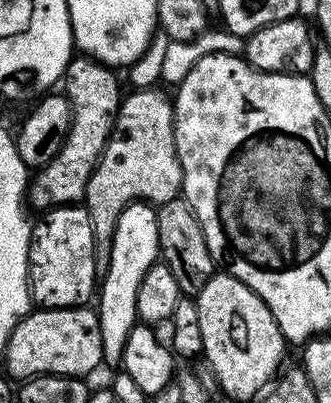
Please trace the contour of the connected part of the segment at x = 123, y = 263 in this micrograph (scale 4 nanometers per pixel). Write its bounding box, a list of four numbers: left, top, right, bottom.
[96,201,159,362]

